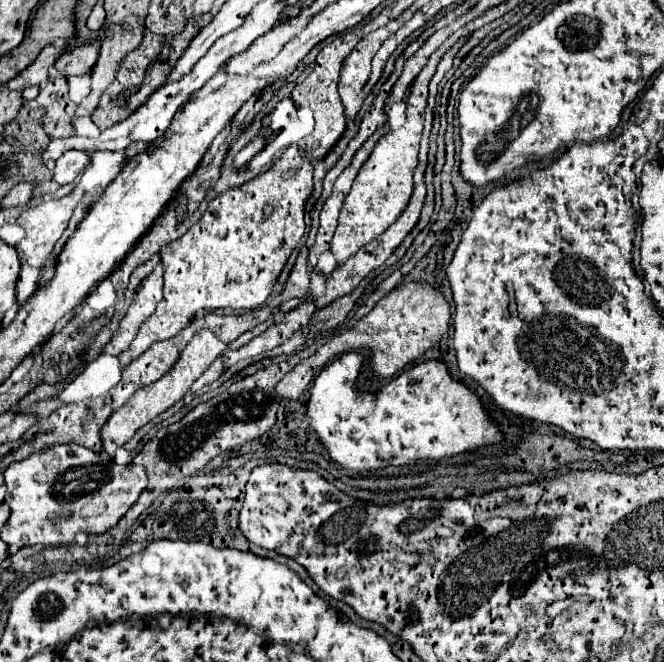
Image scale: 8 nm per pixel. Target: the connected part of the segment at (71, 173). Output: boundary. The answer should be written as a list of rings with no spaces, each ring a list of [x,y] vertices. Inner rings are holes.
[[[72,149],[66,151],[64,155],[60,155],[60,159],[56,161],[56,169],[54,169],[54,181],[58,185],[66,185],[72,183],[88,165],[90,165],[92,157],[88,151],[80,151],[80,149]]]

